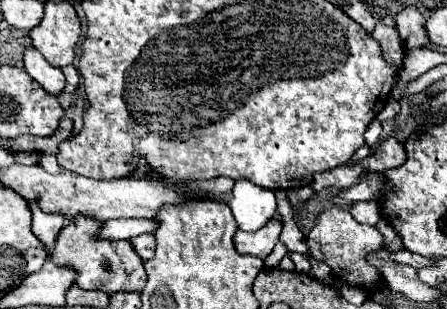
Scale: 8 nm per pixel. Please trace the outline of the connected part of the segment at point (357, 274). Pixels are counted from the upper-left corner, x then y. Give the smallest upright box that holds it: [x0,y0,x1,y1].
[306,208,384,290]

